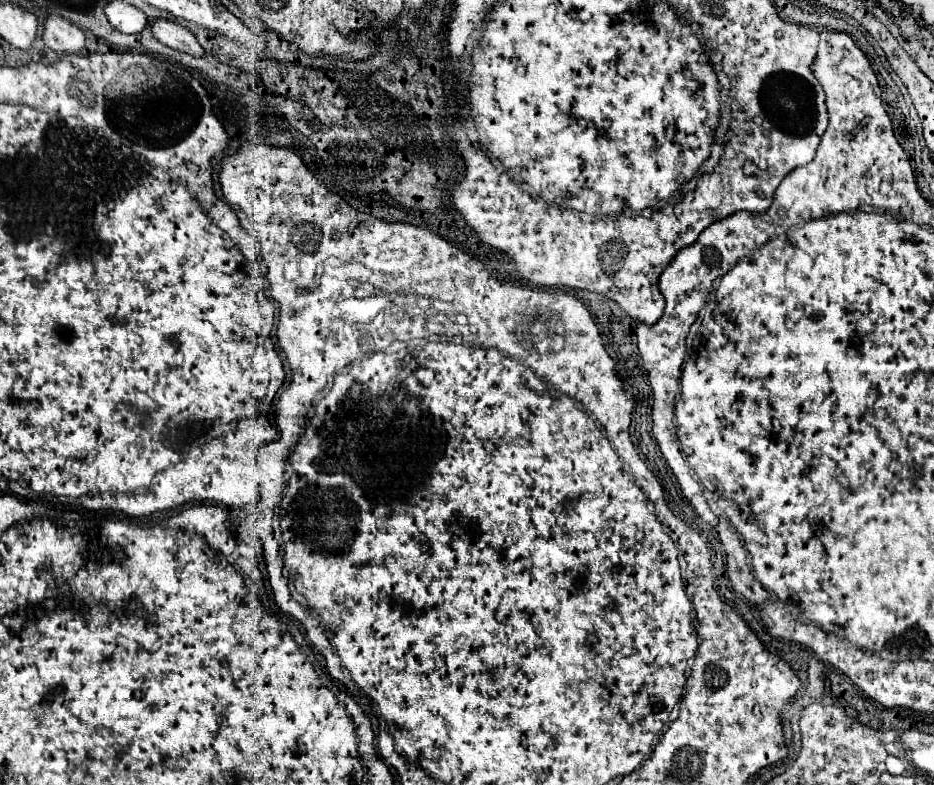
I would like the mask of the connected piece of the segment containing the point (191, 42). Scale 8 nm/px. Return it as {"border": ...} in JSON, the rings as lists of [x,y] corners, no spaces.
{"border":[[[155,18],[151,22],[151,32],[159,42],[163,42],[169,48],[187,52],[191,56],[203,56],[203,48],[197,42],[197,38],[179,22],[173,22],[167,18]]]}

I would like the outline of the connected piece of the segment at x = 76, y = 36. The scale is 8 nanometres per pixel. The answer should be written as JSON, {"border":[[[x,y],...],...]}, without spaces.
{"border":[[[47,16],[43,26],[43,42],[57,54],[77,54],[85,48],[85,34],[61,16]]]}

